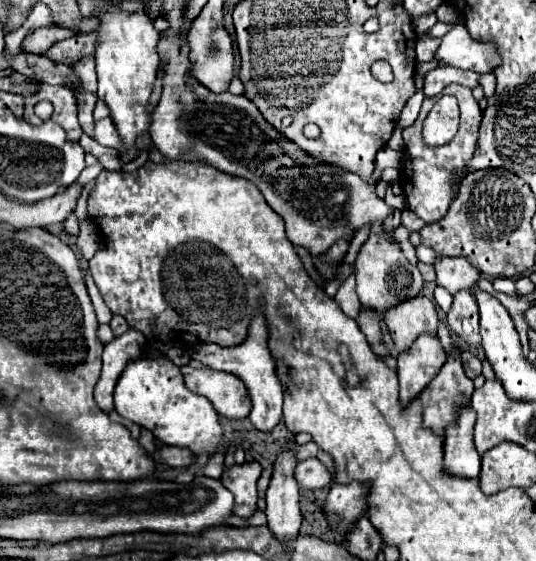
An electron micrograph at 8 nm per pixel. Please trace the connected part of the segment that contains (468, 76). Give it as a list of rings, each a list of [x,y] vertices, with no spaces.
[[[443,65],[443,67],[437,67],[427,73],[423,91],[425,91],[425,97],[439,95],[449,83],[461,83],[461,85],[473,89],[475,85],[479,85],[477,79],[479,79],[479,75],[475,71],[463,71],[463,69]]]

